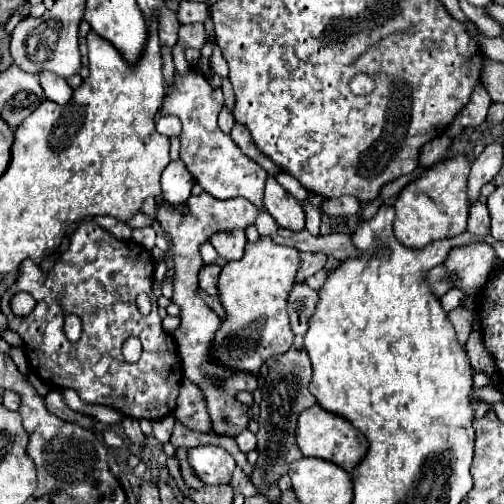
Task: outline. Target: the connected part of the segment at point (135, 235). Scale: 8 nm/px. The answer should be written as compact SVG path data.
M151 226L146 228L138 228L132 232L132 240L136 240L136 244L144 246L146 250L152 250L155 246L156 231Z

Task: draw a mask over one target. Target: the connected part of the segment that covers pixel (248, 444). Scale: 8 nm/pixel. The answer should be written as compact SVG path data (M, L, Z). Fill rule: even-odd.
M244 430L238 438L236 438L236 442L238 442L238 446L240 446L240 450L254 450L256 448L256 436L250 432L250 430Z

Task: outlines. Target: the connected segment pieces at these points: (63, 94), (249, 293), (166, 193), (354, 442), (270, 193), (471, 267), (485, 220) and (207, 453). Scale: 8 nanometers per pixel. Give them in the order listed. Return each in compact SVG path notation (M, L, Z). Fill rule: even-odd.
M48 72L40 74L38 78L40 78L40 84L42 84L48 100L56 102L58 106L66 106L72 100L74 90L68 86L68 82L64 78L60 78L56 74L48 74Z
M260 238L258 242L246 244L244 256L240 260L228 262L222 268L218 292L226 310L226 320L216 334L212 352L218 364L258 376L264 360L284 354L292 346L294 332L290 330L286 304L288 294L296 282L298 268L300 252L290 246L276 244L272 238Z
M182 160L170 162L162 174L162 196L170 204L182 204L190 198L192 190L192 176L188 174Z
M316 404L300 414L296 440L298 440L298 446L304 456L316 456L322 460L330 460L330 462L342 466L346 472L352 472L360 464L360 460L366 456L366 450L368 450L368 440L358 428L344 422L342 416L324 410L320 404Z
M268 176L266 182L266 192L264 192L264 208L272 214L272 218L278 222L282 228L290 228L294 232L304 228L304 210L300 202L288 194L274 176Z
M472 242L468 246L452 248L444 266L454 276L454 286L474 296L488 280L496 260L498 256L490 244Z
M474 202L474 206L470 208L470 218L468 218L466 230L476 236L490 234L490 216L488 216L488 208L484 202Z
M198 446L188 450L188 464L208 486L230 484L232 480L234 458L220 446Z

